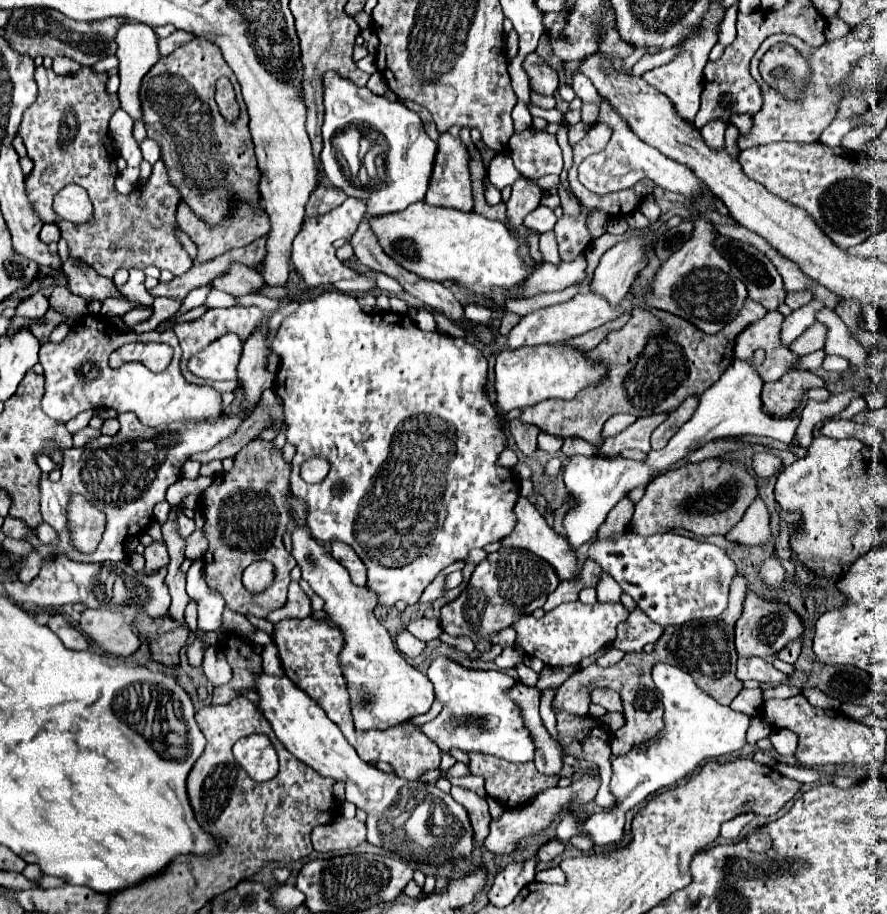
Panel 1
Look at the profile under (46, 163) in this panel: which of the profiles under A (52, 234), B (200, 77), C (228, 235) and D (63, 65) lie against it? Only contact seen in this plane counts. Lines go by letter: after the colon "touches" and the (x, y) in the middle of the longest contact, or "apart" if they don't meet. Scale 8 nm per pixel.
A: touches (56, 224)
B: touches (170, 179)
C: touches (175, 211)
D: touches (64, 73)

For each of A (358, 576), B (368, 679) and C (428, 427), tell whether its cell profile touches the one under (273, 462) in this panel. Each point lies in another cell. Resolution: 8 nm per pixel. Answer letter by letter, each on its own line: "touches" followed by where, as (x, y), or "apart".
A: apart
B: touches (287, 508)
C: touches (289, 477)

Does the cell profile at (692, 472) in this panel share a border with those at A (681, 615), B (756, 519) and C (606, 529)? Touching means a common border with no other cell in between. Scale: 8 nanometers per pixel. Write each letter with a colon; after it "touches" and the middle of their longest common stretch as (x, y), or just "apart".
A: touches (645, 535)
B: touches (742, 516)
C: touches (631, 516)

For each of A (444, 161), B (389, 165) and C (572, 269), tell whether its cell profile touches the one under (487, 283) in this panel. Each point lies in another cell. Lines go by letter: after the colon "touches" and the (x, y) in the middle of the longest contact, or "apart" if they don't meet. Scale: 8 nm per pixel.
A: touches (447, 207)
B: touches (396, 211)
C: touches (530, 275)

